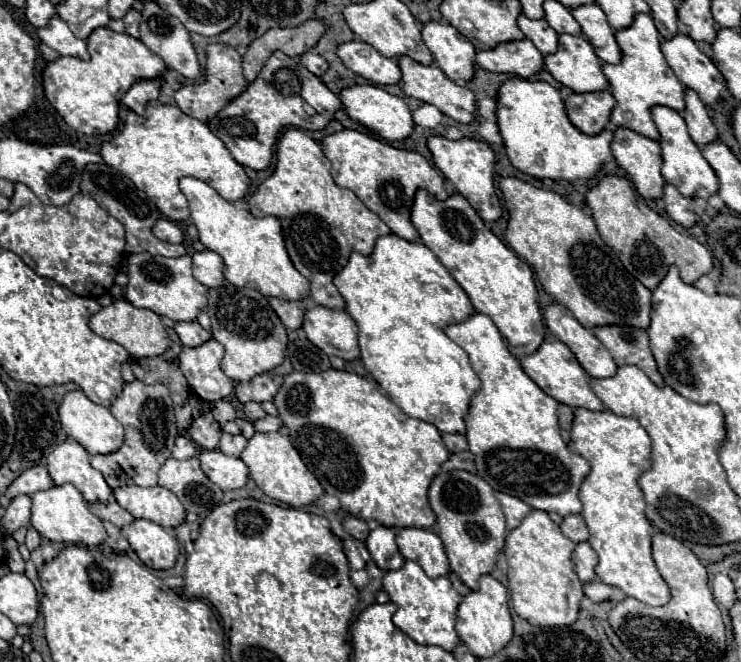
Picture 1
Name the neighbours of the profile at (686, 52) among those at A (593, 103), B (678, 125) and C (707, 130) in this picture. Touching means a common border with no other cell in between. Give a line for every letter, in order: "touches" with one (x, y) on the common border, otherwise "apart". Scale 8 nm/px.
A: apart
B: apart
C: touches (698, 96)

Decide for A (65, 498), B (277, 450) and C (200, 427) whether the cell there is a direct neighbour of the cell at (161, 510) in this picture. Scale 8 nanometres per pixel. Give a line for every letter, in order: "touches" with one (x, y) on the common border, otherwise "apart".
A: apart
B: apart
C: apart

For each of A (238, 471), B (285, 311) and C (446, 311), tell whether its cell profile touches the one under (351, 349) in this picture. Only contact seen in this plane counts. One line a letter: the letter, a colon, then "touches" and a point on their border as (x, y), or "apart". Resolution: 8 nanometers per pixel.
A: apart
B: touches (303, 318)
C: touches (357, 331)

